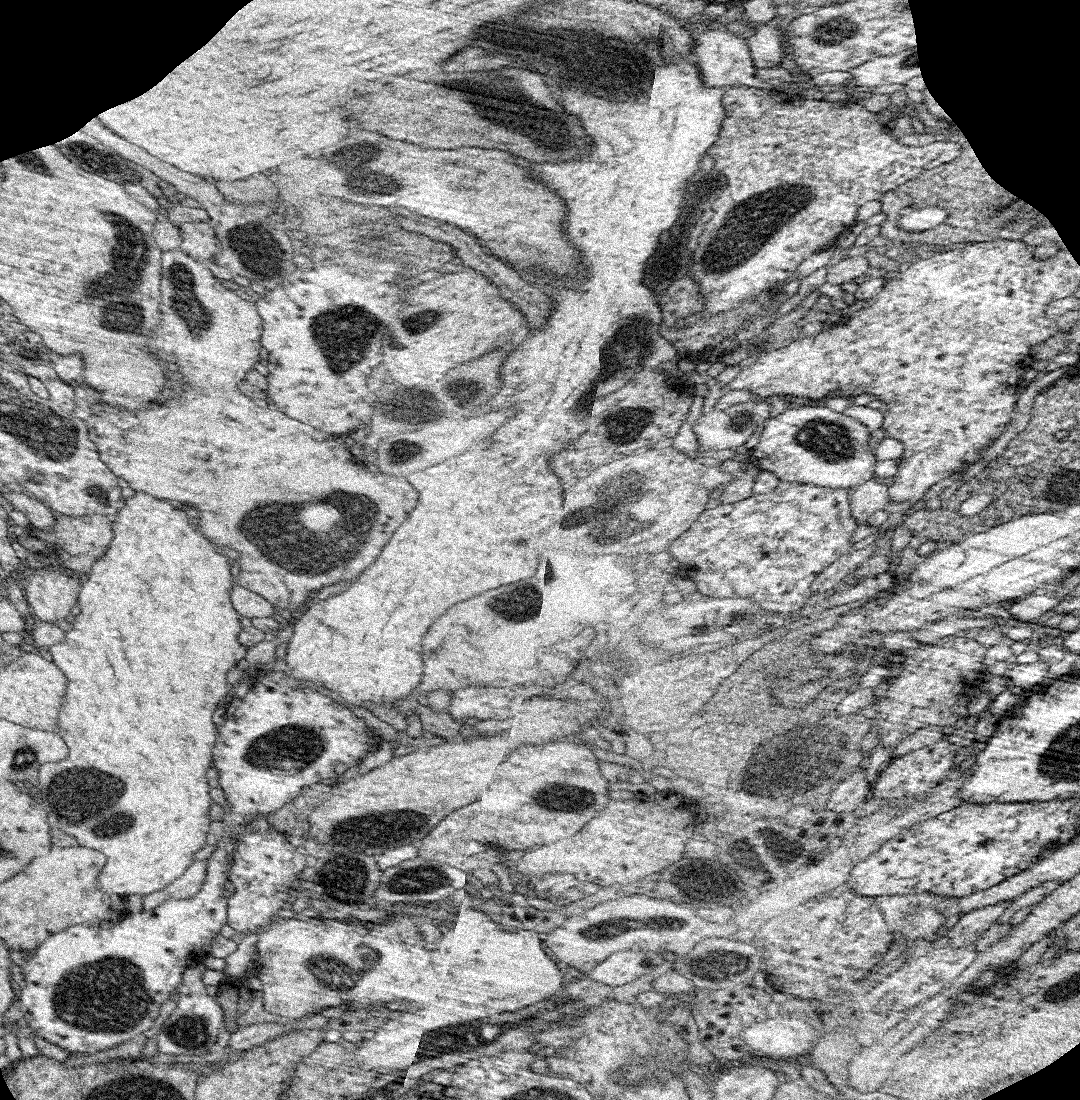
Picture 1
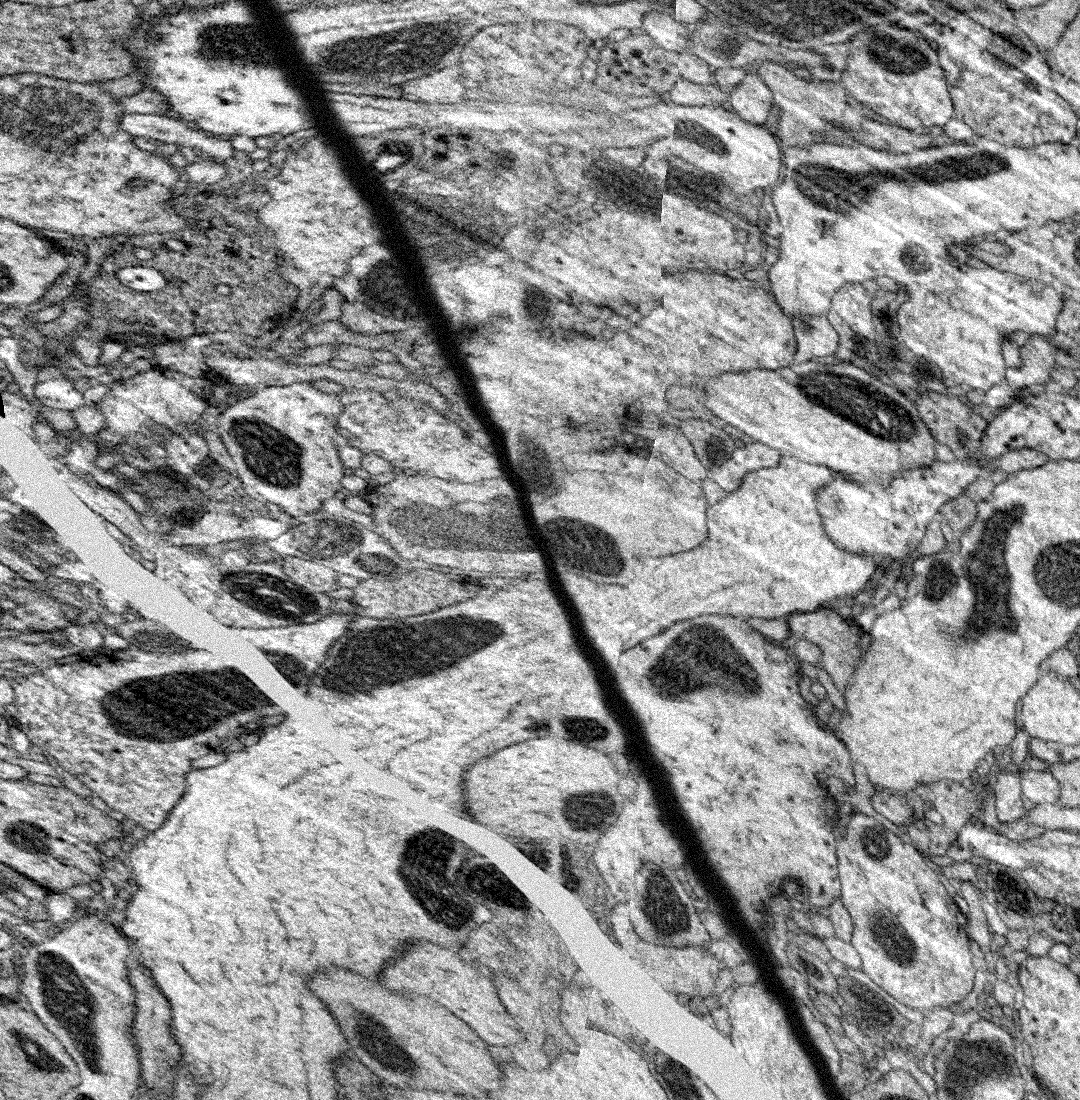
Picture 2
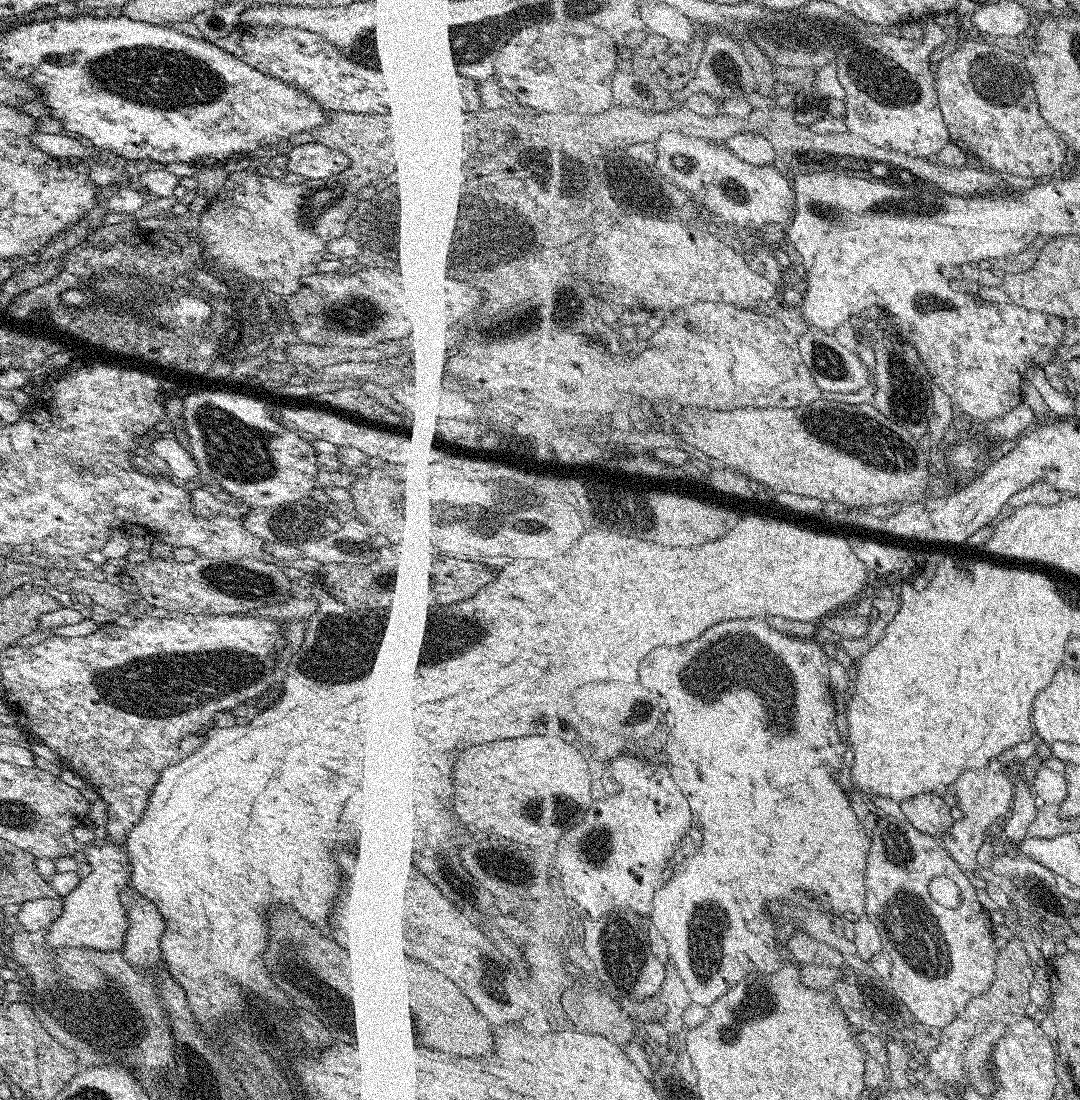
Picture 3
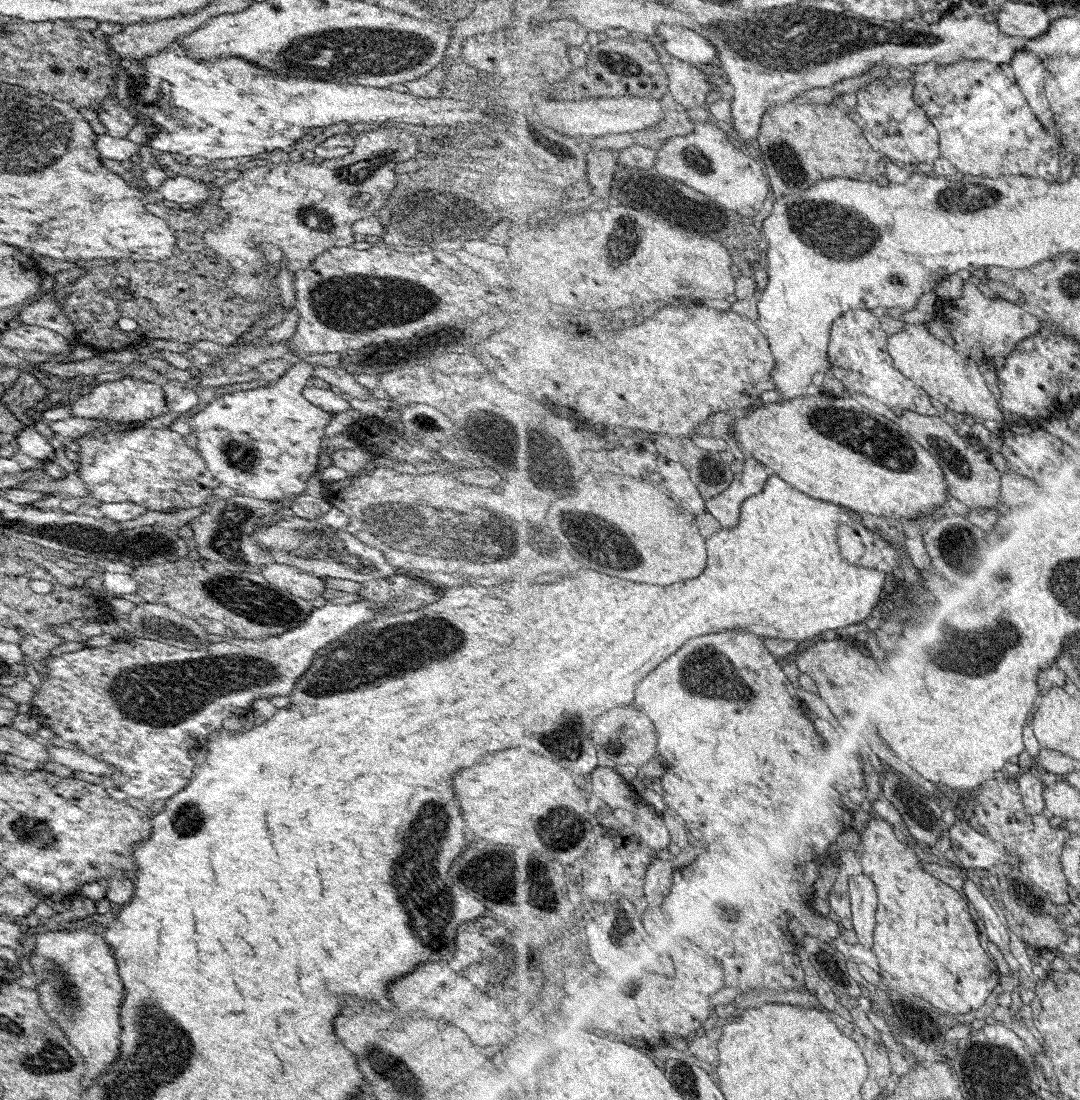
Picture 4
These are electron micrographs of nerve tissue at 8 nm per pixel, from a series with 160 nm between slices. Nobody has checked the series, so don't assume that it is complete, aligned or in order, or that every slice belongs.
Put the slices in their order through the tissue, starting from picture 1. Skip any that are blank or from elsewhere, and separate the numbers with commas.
1, 3, 2, 4

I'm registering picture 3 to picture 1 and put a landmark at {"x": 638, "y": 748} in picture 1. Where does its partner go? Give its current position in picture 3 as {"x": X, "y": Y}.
{"x": 600, "y": 337}

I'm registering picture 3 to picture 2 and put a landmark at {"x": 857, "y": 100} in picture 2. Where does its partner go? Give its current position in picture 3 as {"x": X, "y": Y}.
{"x": 863, "y": 133}

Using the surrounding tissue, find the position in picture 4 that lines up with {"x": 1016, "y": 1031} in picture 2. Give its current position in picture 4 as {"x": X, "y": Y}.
{"x": 1031, "y": 1033}

